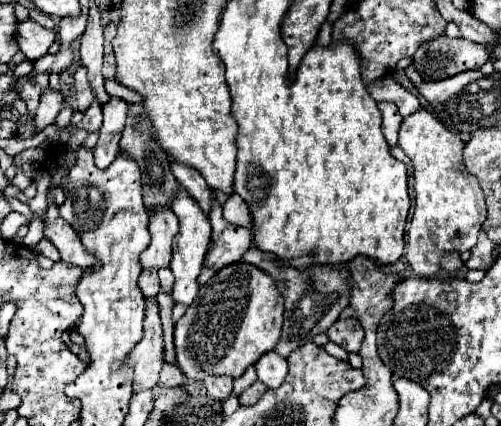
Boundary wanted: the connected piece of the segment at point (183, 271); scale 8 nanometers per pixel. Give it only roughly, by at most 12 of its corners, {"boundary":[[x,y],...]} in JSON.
{"boundary":[[180,185],[172,211],[180,219],[170,269],[176,303],[198,293],[212,227]]}

